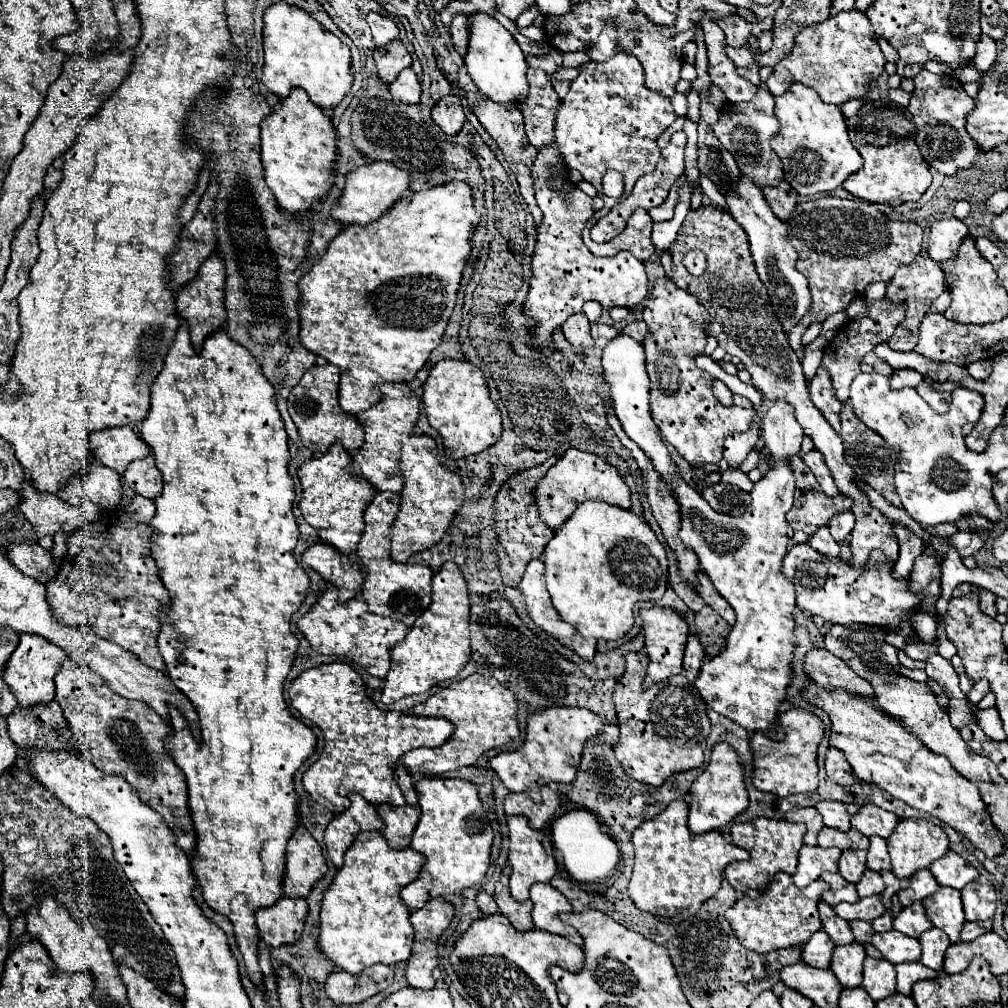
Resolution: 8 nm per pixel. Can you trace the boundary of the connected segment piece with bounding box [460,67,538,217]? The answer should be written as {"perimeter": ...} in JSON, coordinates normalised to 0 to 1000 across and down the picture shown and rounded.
{"perimeter":[[[460,66],[456,68],[456,86],[458,86],[460,92],[462,92],[462,98],[464,98],[464,104],[466,104],[468,112],[470,112],[470,114],[474,116],[474,120],[482,126],[482,130],[488,134],[488,138],[494,142],[496,150],[500,152],[500,158],[504,160],[508,172],[510,172],[512,178],[514,178],[516,191],[518,191],[520,199],[524,201],[528,215],[534,213],[534,205],[532,205],[532,199],[530,199],[530,184],[528,184],[528,176],[526,176],[526,168],[528,168],[528,164],[530,164],[530,160],[532,160],[534,148],[524,142],[524,136],[522,136],[522,132],[520,132],[520,120],[518,120],[516,108],[514,108],[514,106],[508,106],[508,110],[504,110],[502,106],[496,106],[496,102],[488,102],[486,98],[482,98],[482,96],[476,92],[476,88],[468,82],[468,78],[466,78],[466,74],[460,70]]]}

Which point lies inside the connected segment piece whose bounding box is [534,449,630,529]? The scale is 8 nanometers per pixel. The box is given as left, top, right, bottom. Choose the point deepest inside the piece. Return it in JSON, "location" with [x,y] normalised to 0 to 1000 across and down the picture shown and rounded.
{"location":[572,472]}

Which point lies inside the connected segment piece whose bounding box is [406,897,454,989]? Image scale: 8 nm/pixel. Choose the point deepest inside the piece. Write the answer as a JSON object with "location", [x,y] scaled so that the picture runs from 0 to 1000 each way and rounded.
{"location":[426,916]}

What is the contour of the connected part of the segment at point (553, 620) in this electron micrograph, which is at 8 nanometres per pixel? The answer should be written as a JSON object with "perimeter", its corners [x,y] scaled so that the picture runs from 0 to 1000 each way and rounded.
{"perimeter":[[[528,557],[524,559],[522,563],[522,568],[520,568],[520,574],[516,578],[516,584],[522,592],[522,602],[524,602],[524,608],[528,612],[528,616],[544,626],[546,630],[554,632],[554,620],[560,620],[558,614],[554,612],[548,596],[546,596],[546,590],[542,586],[542,578],[540,578],[540,559],[538,557]]]}

